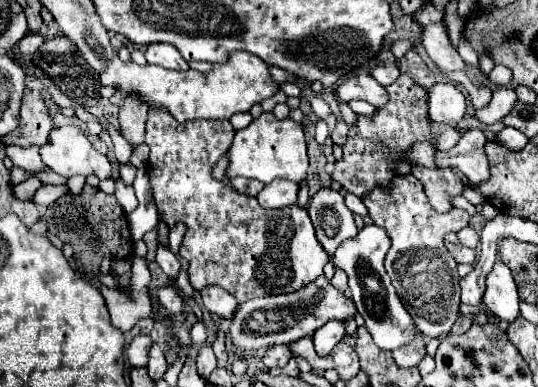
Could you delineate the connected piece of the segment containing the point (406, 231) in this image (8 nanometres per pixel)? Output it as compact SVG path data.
M396 175L390 185L376 185L372 193L362 197L368 207L370 219L386 229L392 247L386 255L386 271L396 287L398 297L402 299L406 311L414 319L418 331L426 337L448 335L450 327L458 317L460 305L460 275L456 263L448 249L444 247L444 235L460 231L468 225L470 215L464 209L450 209L448 213L436 213L426 199L426 191L418 179L408 175Z

